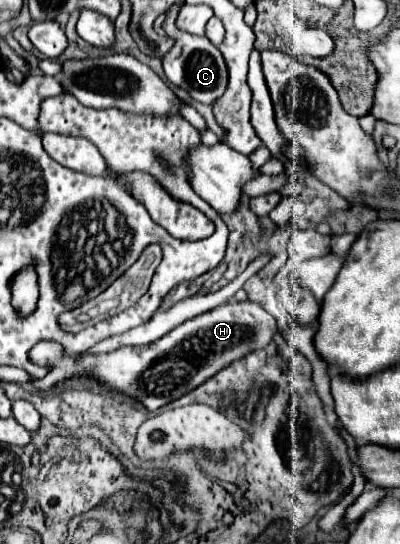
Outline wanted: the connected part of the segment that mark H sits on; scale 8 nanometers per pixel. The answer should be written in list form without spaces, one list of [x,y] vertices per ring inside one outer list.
[[[250,301],[226,303],[182,323],[180,327],[172,329],[168,335],[150,345],[124,347],[108,355],[88,355],[82,359],[78,359],[78,355],[64,357],[60,345],[40,343],[36,345],[36,349],[32,349],[30,357],[40,365],[50,365],[52,371],[44,379],[34,381],[32,385],[40,391],[46,391],[64,377],[86,375],[100,379],[114,391],[138,399],[148,411],[154,411],[168,405],[172,399],[190,393],[192,389],[196,389],[196,385],[210,379],[214,373],[218,373],[232,361],[248,355],[250,351],[266,347],[274,333],[276,321],[262,309],[262,305]]]

